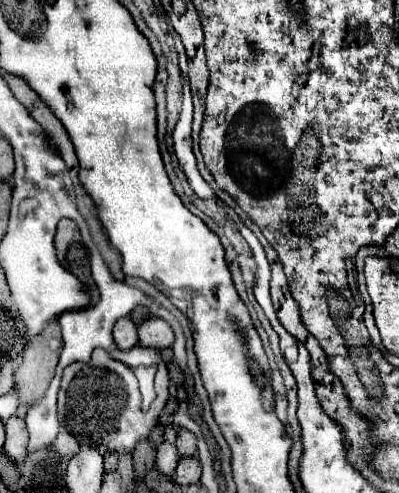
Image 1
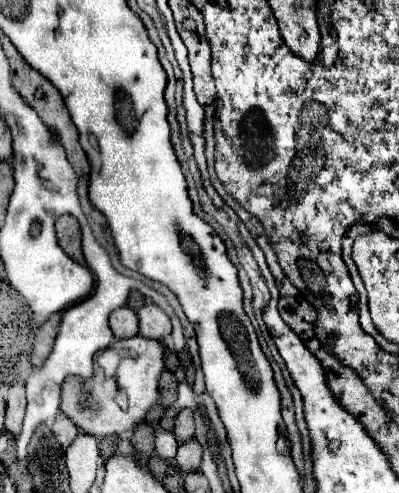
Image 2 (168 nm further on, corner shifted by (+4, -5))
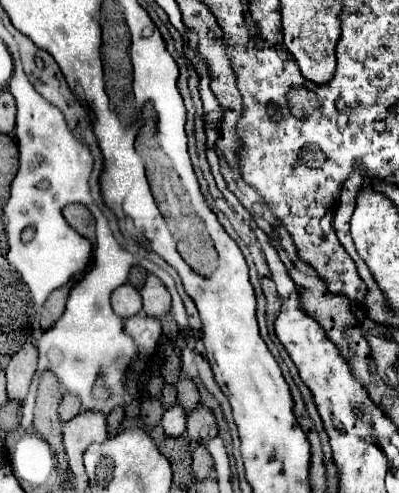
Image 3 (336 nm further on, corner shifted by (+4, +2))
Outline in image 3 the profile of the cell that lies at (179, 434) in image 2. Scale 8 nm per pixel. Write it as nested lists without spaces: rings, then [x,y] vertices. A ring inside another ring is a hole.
[[[179,379],[177,383],[177,399],[179,399],[179,405],[185,407],[187,413],[191,413],[191,409],[195,409],[195,405],[199,405],[199,391],[197,391],[197,385],[191,381],[191,379]]]

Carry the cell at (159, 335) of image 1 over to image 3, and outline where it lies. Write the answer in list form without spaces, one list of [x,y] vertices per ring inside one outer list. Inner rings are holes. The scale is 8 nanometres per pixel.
[[[155,275],[147,277],[141,289],[141,297],[143,297],[143,313],[151,317],[161,317],[171,309],[171,295],[167,287],[161,283],[161,279]]]

